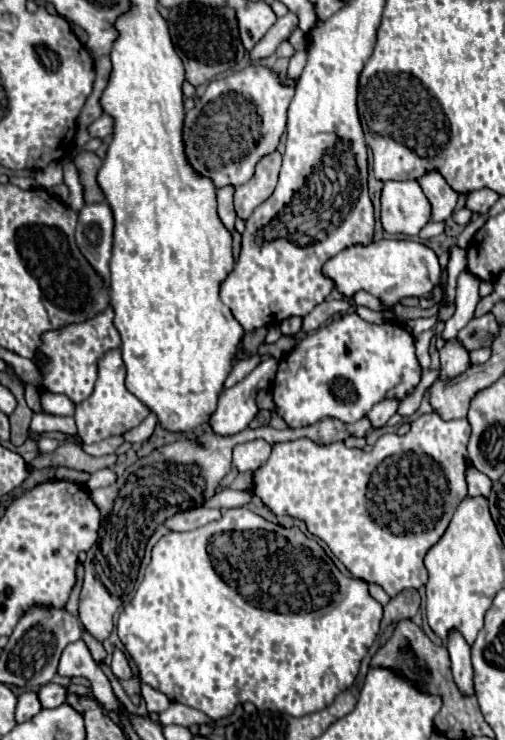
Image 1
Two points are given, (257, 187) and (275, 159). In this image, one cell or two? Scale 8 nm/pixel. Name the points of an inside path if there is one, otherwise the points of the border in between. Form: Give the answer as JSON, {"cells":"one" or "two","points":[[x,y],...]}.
{"cells":"one","points":[[264,172]]}

